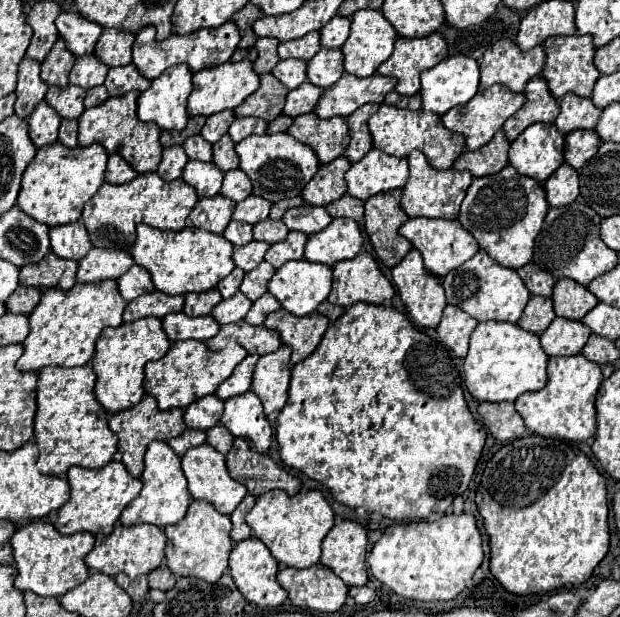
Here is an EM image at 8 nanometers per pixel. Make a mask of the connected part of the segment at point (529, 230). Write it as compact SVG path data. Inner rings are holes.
M505 166L499 174L473 178L459 210L459 222L475 236L479 246L487 250L491 258L517 270L533 258L533 244L545 220L547 208L545 188L537 180L519 174L513 166Z

